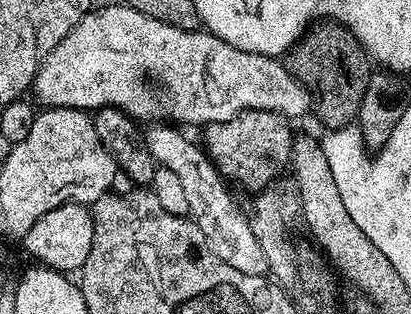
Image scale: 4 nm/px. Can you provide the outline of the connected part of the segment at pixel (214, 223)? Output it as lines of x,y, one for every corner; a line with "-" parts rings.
153,124
146,129
145,139
154,161
160,166
170,168
181,181
188,217
197,223
199,232
203,232
211,252
215,252
215,256
219,256
223,264
231,264
231,268
238,272
264,275
267,270
265,257
263,248
259,248
252,221
247,214
245,219
244,212
237,207
236,200
225,188
224,179
204,149
178,130
178,127
171,124

